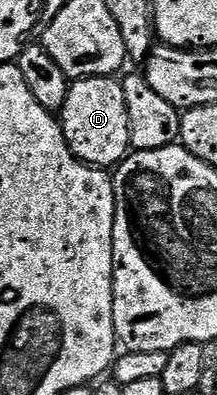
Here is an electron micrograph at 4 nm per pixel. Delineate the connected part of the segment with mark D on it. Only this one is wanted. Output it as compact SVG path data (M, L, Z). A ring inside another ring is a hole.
M101 75L73 80L60 112L60 122L70 152L90 167L114 169L131 154L128 105L117 78Z

